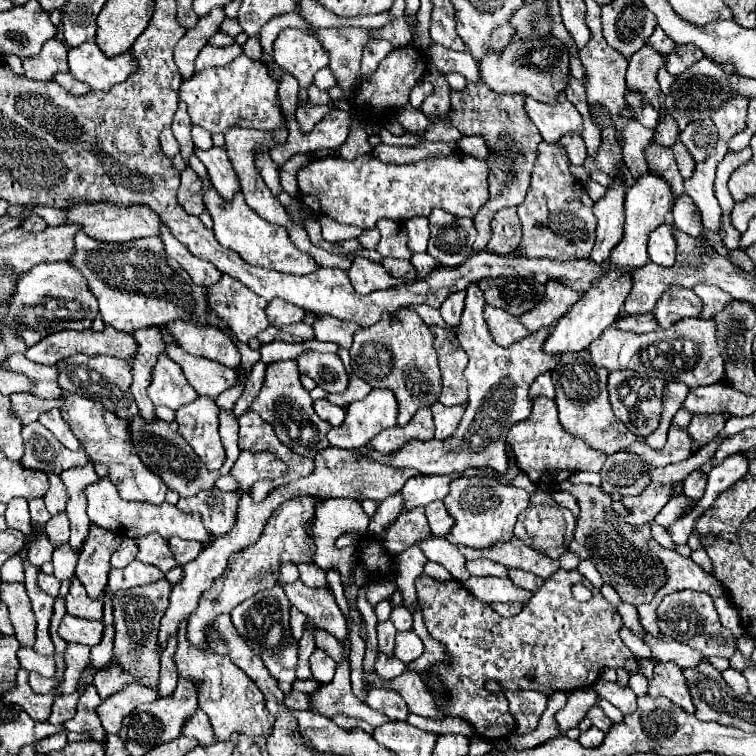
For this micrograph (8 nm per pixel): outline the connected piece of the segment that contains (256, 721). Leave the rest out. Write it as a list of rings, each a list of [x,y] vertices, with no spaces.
[[[182,620],[178,632],[178,648],[174,654],[174,664],[180,678],[188,678],[198,686],[198,706],[208,714],[218,742],[226,742],[232,732],[246,736],[268,736],[274,726],[274,716],[264,704],[264,694],[256,684],[236,666],[228,656],[218,656],[212,652],[202,652],[202,648],[190,648],[186,640],[186,620]]]

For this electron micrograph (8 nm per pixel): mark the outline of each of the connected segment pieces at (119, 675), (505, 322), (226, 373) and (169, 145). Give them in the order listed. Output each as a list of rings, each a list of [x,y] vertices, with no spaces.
[[[110,660],[110,664],[108,664],[108,668],[106,670],[102,670],[102,672],[98,672],[96,676],[94,676],[94,684],[98,686],[98,692],[100,692],[100,698],[102,700],[106,700],[110,694],[114,694],[114,692],[120,692],[126,684],[132,684],[132,682],[138,682],[134,676],[130,676],[130,674],[126,674],[118,664],[116,664],[116,660]]]
[[[486,306],[484,308],[484,318],[486,318],[486,324],[488,324],[488,330],[494,338],[496,344],[500,346],[510,346],[514,344],[516,340],[528,336],[526,328],[520,324],[518,318],[510,316],[508,312],[504,312],[502,308],[494,308],[494,306]]]
[[[166,342],[166,346],[168,346],[166,354],[180,364],[186,380],[200,396],[208,396],[216,400],[224,390],[238,384],[236,368],[226,368],[214,360],[192,356],[184,352],[180,346],[176,346],[174,342]]]
[[[170,126],[160,134],[160,142],[162,142],[162,152],[164,152],[166,156],[176,156],[176,154],[180,152],[178,142],[176,142],[176,138],[174,138],[174,134],[172,134],[172,130],[170,130]]]

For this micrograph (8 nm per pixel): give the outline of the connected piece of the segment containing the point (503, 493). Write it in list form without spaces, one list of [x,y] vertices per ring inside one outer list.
[[[464,476],[452,480],[450,494],[444,498],[443,503],[448,514],[454,518],[454,526],[446,534],[446,540],[452,544],[460,542],[470,548],[490,548],[496,542],[508,542],[514,536],[512,530],[516,518],[528,506],[528,492],[484,476]]]

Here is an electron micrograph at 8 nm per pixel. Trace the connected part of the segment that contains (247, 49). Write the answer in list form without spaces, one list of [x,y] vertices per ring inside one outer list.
[[[248,38],[248,42],[244,44],[244,54],[246,54],[250,60],[260,60],[262,48],[260,48],[258,38]]]

